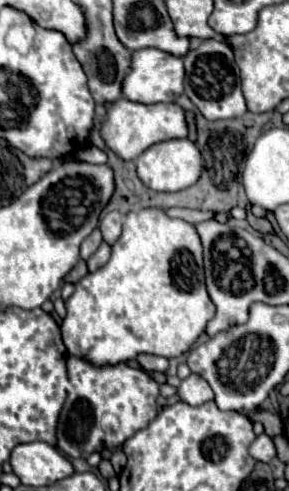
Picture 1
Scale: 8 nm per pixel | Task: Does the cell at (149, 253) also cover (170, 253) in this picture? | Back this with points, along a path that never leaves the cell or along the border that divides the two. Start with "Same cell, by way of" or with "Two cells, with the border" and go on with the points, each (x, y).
Same cell, by way of (159, 252)

